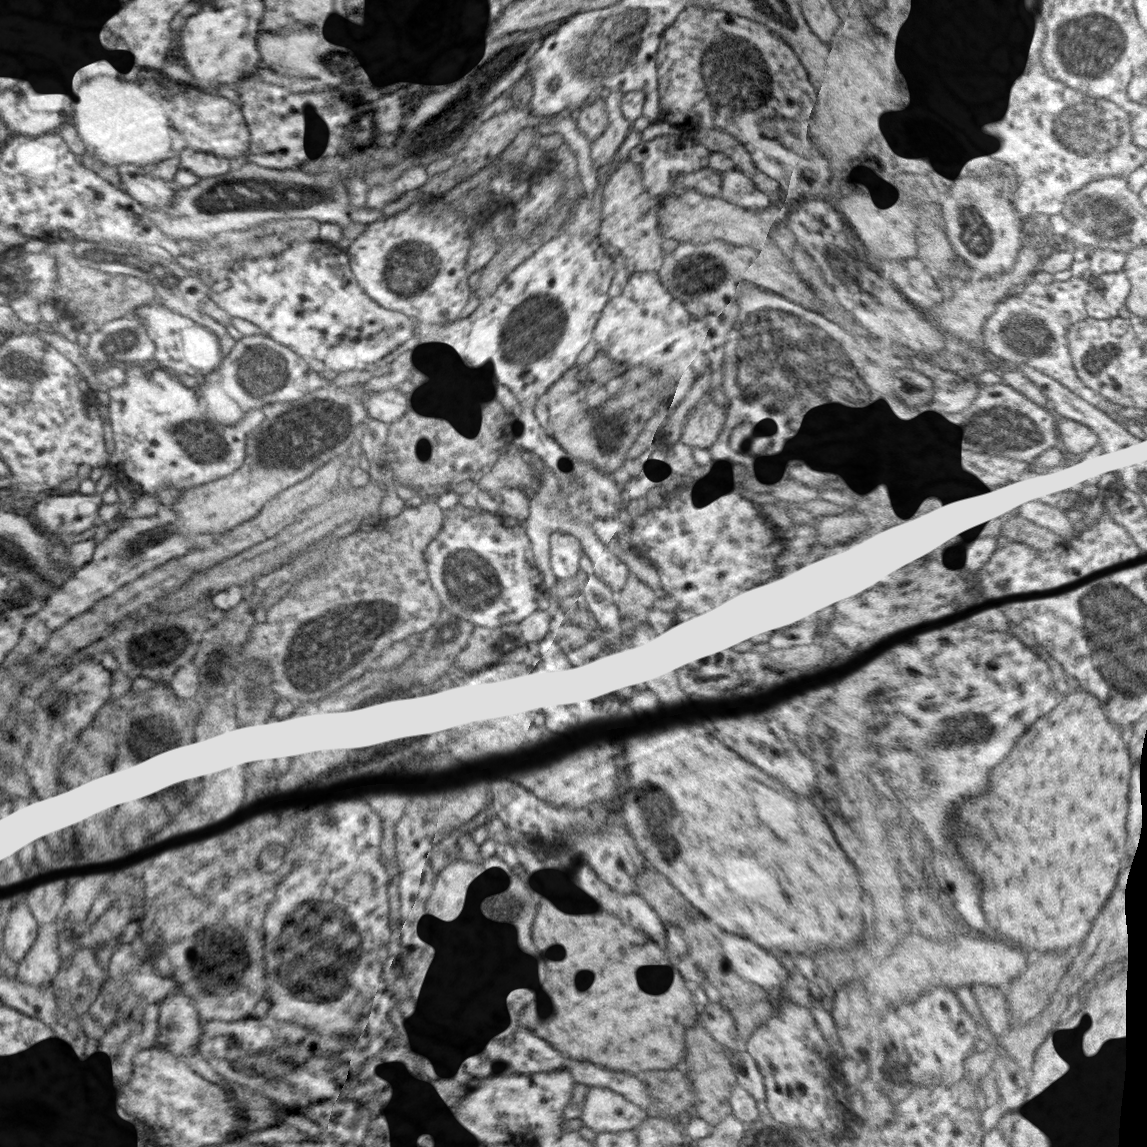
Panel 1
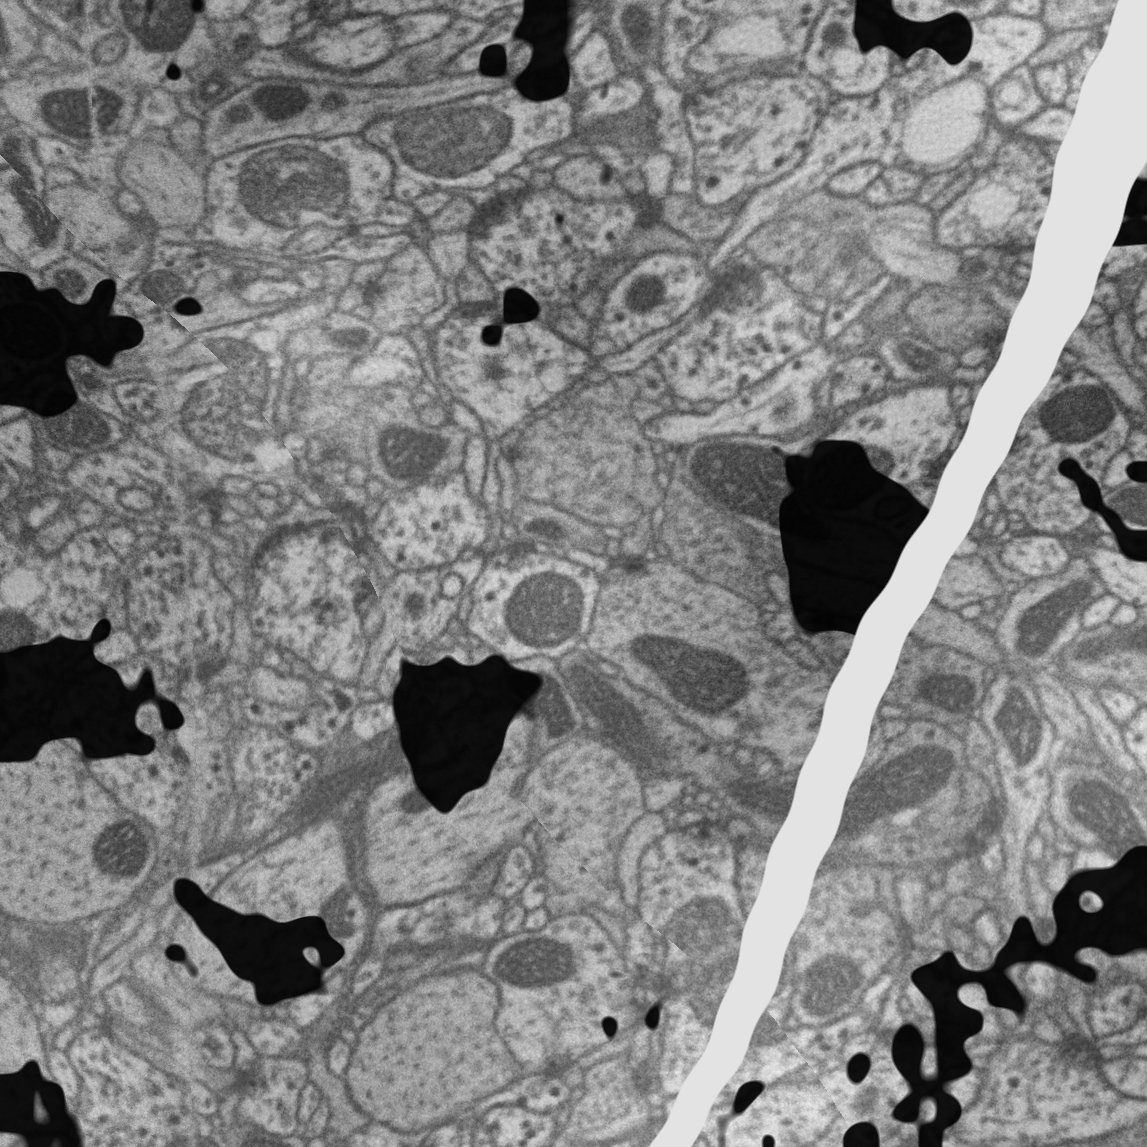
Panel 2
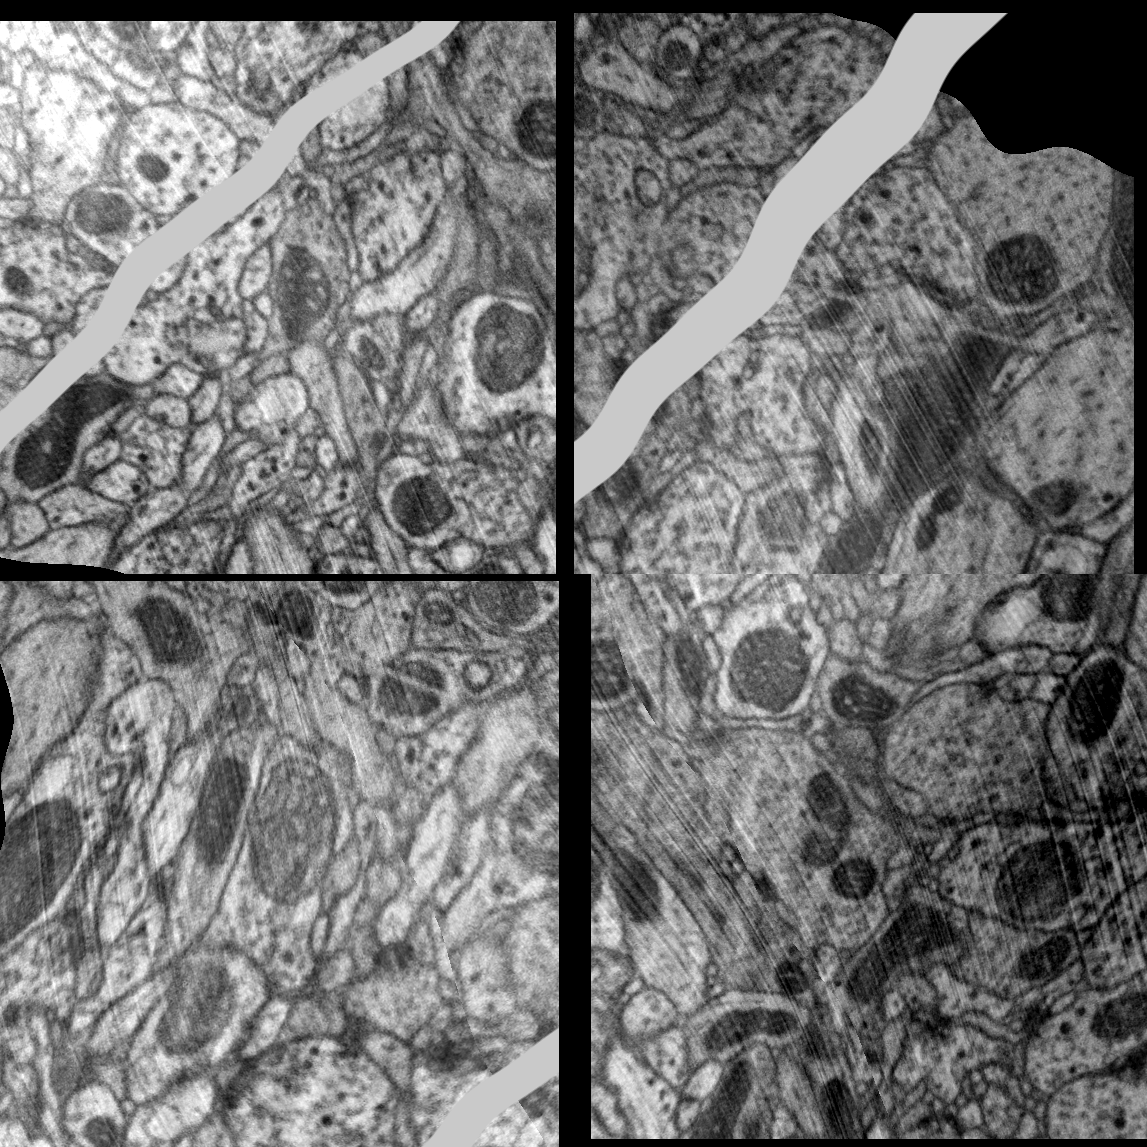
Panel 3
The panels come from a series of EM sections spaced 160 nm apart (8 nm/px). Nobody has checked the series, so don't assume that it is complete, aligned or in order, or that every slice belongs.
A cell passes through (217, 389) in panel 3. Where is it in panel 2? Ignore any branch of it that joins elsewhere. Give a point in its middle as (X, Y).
(1054, 125)

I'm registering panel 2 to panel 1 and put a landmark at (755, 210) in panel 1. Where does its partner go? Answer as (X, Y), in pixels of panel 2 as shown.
(266, 292)

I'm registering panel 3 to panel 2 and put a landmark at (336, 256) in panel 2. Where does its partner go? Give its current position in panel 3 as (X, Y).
(362, 897)

